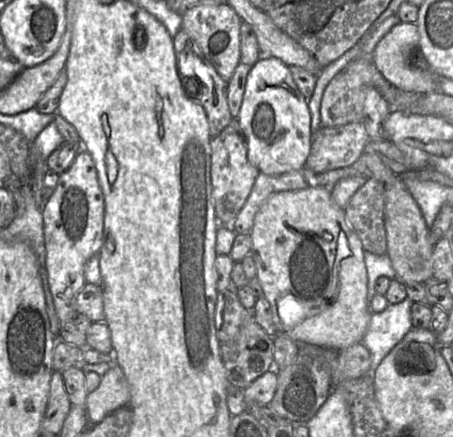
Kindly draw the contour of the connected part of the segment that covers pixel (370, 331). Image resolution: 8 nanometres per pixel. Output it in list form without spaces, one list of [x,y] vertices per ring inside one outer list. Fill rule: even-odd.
[[[408,298],[396,304],[388,304],[379,313],[372,312],[369,326],[361,343],[371,355],[371,364],[367,372],[373,376],[383,358],[402,340],[412,328],[411,306],[414,302]]]

